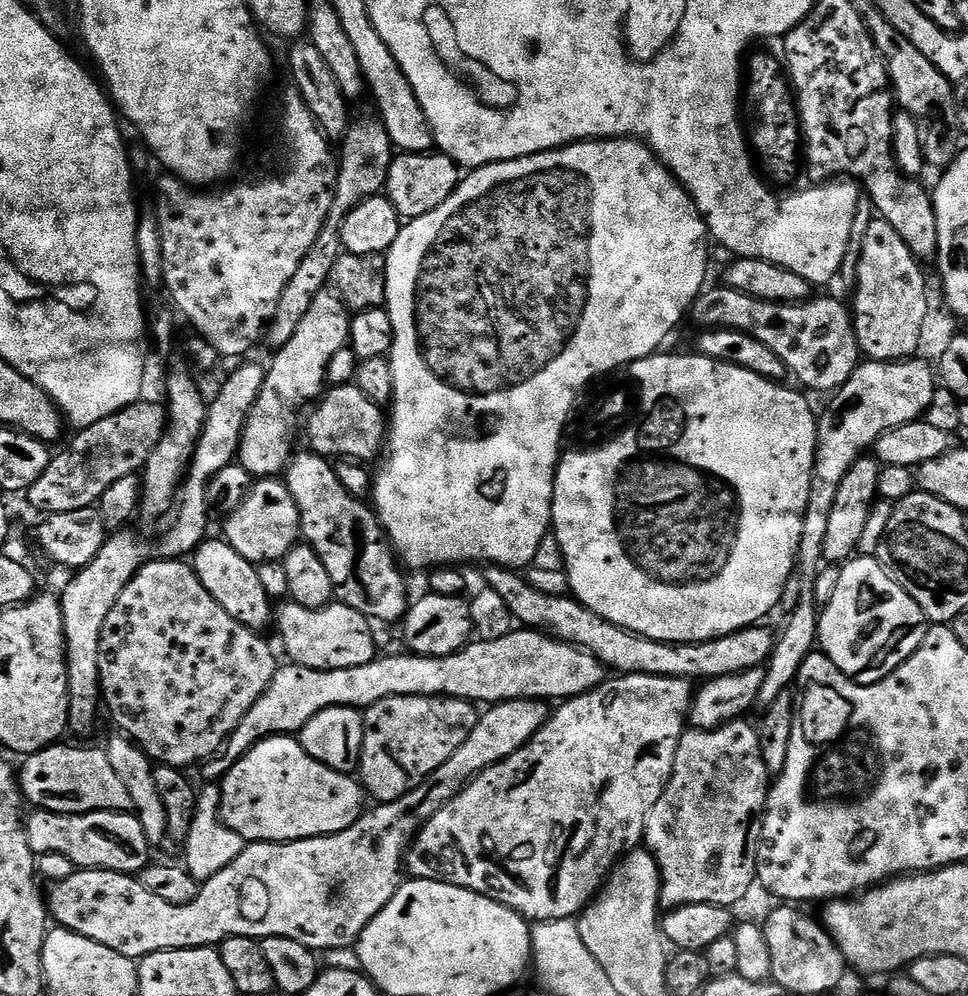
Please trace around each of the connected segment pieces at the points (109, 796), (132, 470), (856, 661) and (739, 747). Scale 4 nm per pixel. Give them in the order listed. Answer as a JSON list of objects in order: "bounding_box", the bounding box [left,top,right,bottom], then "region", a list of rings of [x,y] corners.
[{"bounding_box":[18,742,132,812],"region":[[[57,742],[49,748],[33,752],[23,757],[18,768],[20,781],[20,795],[25,801],[32,803],[31,807],[46,812],[130,812],[132,800],[129,791],[120,781],[103,747],[99,748],[71,748],[65,742]]]},{"bounding_box":[26,402,166,514],"region":[[[137,402],[128,404],[118,414],[110,414],[110,418],[102,418],[102,422],[94,422],[94,426],[86,426],[75,433],[76,437],[65,446],[64,452],[56,452],[52,461],[42,470],[38,482],[30,486],[26,493],[28,504],[39,514],[66,514],[70,510],[86,510],[87,508],[99,505],[102,494],[118,482],[118,478],[137,475],[143,469],[144,463],[150,458],[154,446],[164,433],[166,423],[166,408],[163,403],[144,404]]]},{"bounding_box":[818,555,925,684],"region":[[[857,555],[840,568],[838,586],[830,602],[823,605],[818,644],[824,655],[830,658],[830,662],[834,662],[838,670],[842,670],[842,674],[853,677],[858,684],[875,684],[877,680],[894,671],[906,658],[910,658],[914,650],[918,650],[924,640],[925,631],[924,612],[918,602],[914,602],[914,598],[910,598],[910,594],[906,594],[906,590],[898,586],[896,579],[880,565],[879,560]]]},{"bounding_box":[643,718,770,909],"region":[[[737,718],[720,725],[718,728],[706,730],[692,728],[685,731],[672,763],[672,776],[669,777],[668,784],[664,787],[664,793],[658,798],[658,802],[654,802],[650,814],[644,820],[643,843],[648,851],[655,855],[656,865],[660,871],[660,902],[665,909],[681,908],[687,904],[733,906],[732,904],[738,903],[751,890],[752,884],[754,888],[754,881],[756,880],[756,837],[760,831],[760,820],[764,816],[764,804],[768,800],[770,773],[766,762],[762,759],[759,731],[753,725],[751,728],[746,720]]]}]

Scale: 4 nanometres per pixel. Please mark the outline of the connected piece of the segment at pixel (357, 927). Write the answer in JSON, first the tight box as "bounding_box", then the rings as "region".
{"bounding_box":[46,700,550,961],"region":[[[504,700],[501,704],[491,705],[487,709],[488,712],[477,719],[474,730],[470,730],[470,738],[466,738],[466,742],[462,742],[462,746],[458,746],[458,750],[454,750],[454,754],[450,754],[450,758],[446,758],[446,762],[442,762],[442,766],[438,766],[438,770],[434,770],[434,774],[430,774],[424,781],[412,788],[402,798],[398,798],[389,804],[377,803],[376,809],[365,811],[354,822],[354,826],[350,826],[346,830],[342,830],[333,836],[315,836],[309,840],[290,840],[286,844],[265,844],[263,842],[252,842],[244,847],[242,854],[238,854],[238,858],[234,858],[234,862],[230,862],[230,866],[226,866],[226,870],[218,870],[218,874],[214,874],[214,878],[203,881],[200,886],[200,893],[194,898],[194,902],[189,904],[171,904],[170,902],[162,902],[162,898],[158,898],[158,894],[154,894],[150,890],[146,890],[146,886],[142,886],[142,882],[135,875],[127,872],[111,872],[110,870],[102,870],[101,868],[86,868],[76,870],[72,876],[66,877],[64,880],[57,880],[51,885],[49,892],[46,892],[46,907],[50,913],[51,919],[55,921],[59,927],[68,928],[74,934],[82,935],[83,938],[92,939],[94,942],[101,943],[102,946],[108,946],[112,950],[116,950],[118,954],[125,955],[126,958],[134,961],[141,961],[144,957],[154,954],[155,952],[169,952],[175,948],[211,948],[220,945],[227,936],[245,936],[251,940],[265,940],[271,936],[278,938],[294,938],[294,942],[302,942],[302,946],[311,948],[313,952],[322,954],[326,950],[334,950],[335,948],[352,948],[359,941],[360,936],[366,930],[366,926],[370,921],[384,909],[390,902],[390,898],[394,898],[394,894],[400,888],[402,877],[406,872],[406,857],[412,847],[412,841],[416,839],[416,835],[420,832],[420,827],[428,821],[431,816],[439,810],[446,802],[450,802],[456,795],[460,793],[460,789],[472,779],[485,772],[490,766],[494,766],[498,762],[502,762],[510,754],[514,754],[522,746],[526,746],[534,738],[534,734],[538,734],[540,727],[545,724],[550,715],[550,708],[545,701],[542,700]]]}

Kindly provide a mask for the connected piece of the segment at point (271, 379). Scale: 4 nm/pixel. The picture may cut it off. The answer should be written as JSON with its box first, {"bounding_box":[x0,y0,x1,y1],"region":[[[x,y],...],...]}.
{"bounding_box":[238,291,349,478],"region":[[[335,291],[319,292],[310,302],[310,310],[294,338],[286,342],[276,353],[276,358],[267,367],[262,388],[256,399],[256,405],[250,410],[248,421],[244,424],[244,433],[240,443],[238,462],[254,478],[276,478],[287,469],[294,455],[292,443],[296,440],[296,411],[303,404],[311,405],[320,399],[326,388],[328,363],[338,350],[348,344],[349,309]]]}

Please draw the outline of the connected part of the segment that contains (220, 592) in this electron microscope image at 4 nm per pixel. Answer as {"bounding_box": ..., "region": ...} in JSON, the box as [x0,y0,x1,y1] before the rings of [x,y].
{"bounding_box":[191,538,274,630],"region":[[[223,538],[205,539],[204,543],[196,549],[191,557],[192,569],[198,574],[202,586],[210,590],[210,598],[230,614],[239,624],[244,624],[248,628],[264,630],[267,624],[271,625],[274,620],[274,604],[269,600],[266,590],[262,587],[262,582],[258,578],[256,565],[252,564],[238,550],[234,550]]]}

